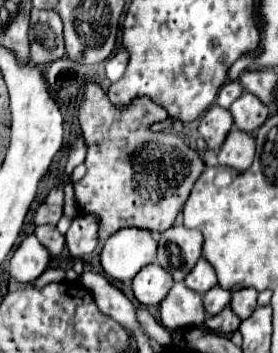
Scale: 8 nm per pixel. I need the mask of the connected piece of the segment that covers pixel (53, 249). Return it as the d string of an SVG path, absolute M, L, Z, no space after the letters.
M37 225L37 227L35 227L35 235L37 235L37 239L49 249L49 253L51 253L53 257L57 257L57 255L63 251L65 237L57 231L55 225Z

